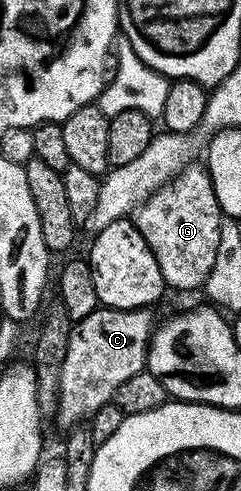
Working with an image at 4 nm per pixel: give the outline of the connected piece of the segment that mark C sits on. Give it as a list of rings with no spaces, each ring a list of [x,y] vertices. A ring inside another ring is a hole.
[[[95,308],[86,318],[75,321],[70,334],[70,346],[66,346],[66,358],[62,362],[60,375],[60,393],[56,406],[55,423],[60,423],[64,430],[71,430],[91,421],[102,406],[113,403],[118,386],[134,378],[134,374],[145,371],[148,363],[148,341],[152,339],[154,323],[148,308]]]

